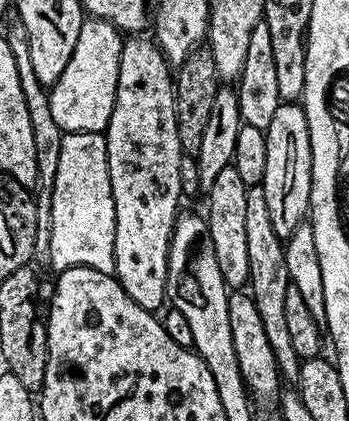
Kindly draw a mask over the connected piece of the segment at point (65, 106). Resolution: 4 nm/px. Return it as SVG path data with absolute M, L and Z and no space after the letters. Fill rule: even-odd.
M94 17L84 21L82 32L78 32L78 44L74 44L74 56L70 56L70 64L66 64L48 95L50 113L60 130L70 134L99 134L107 129L116 102L121 45L121 31L111 22Z

